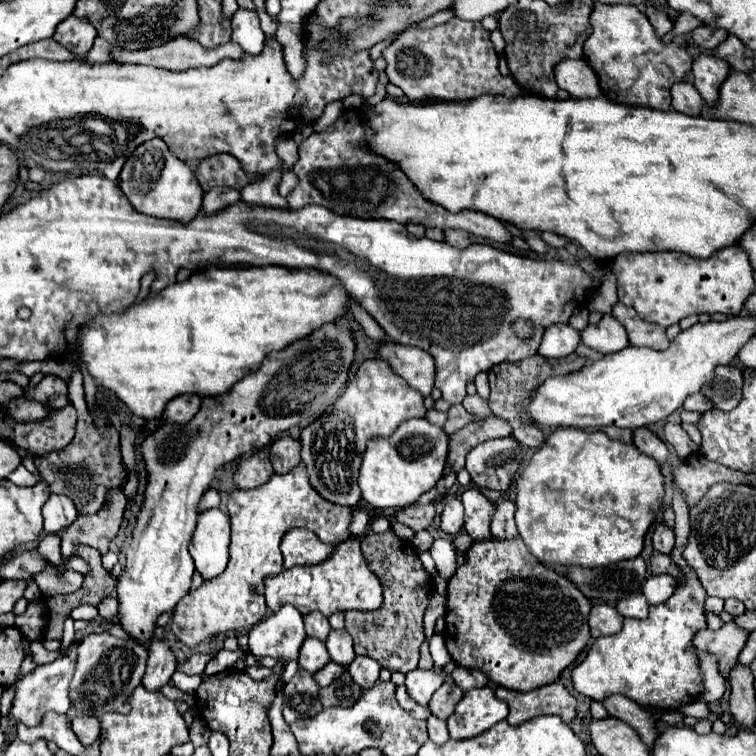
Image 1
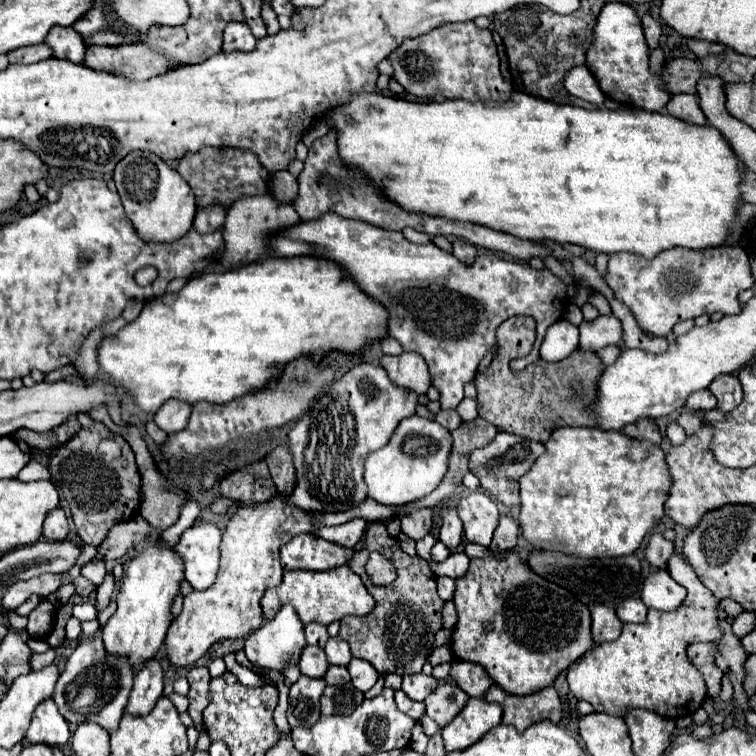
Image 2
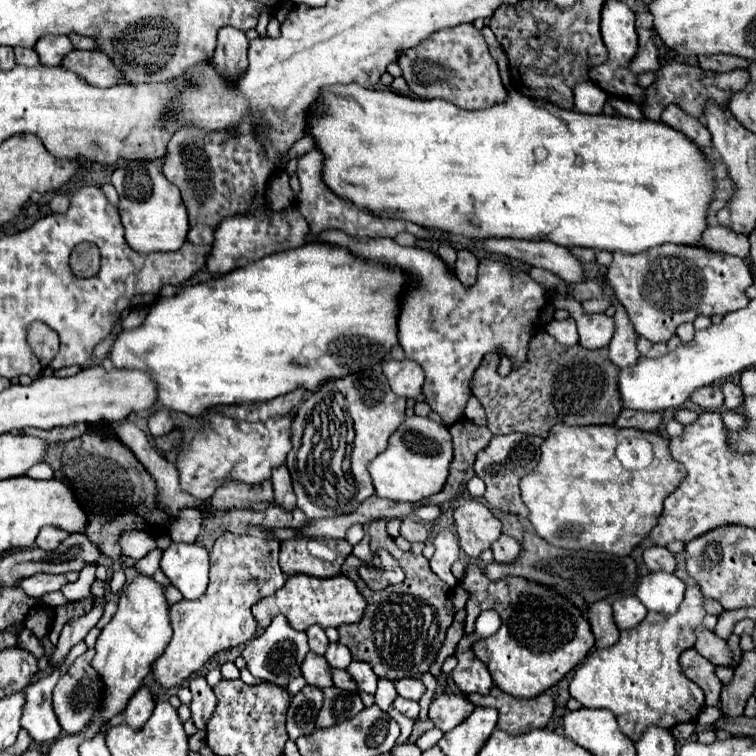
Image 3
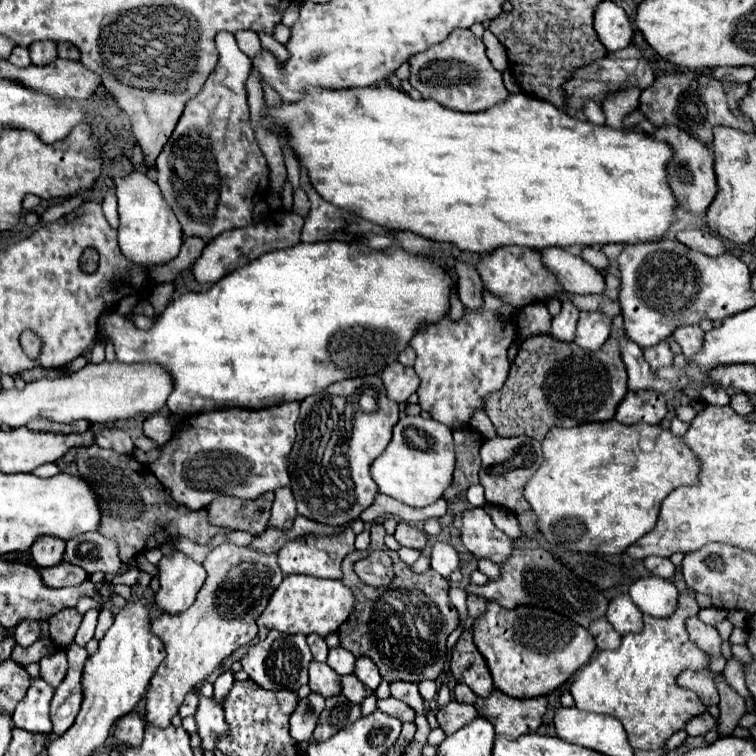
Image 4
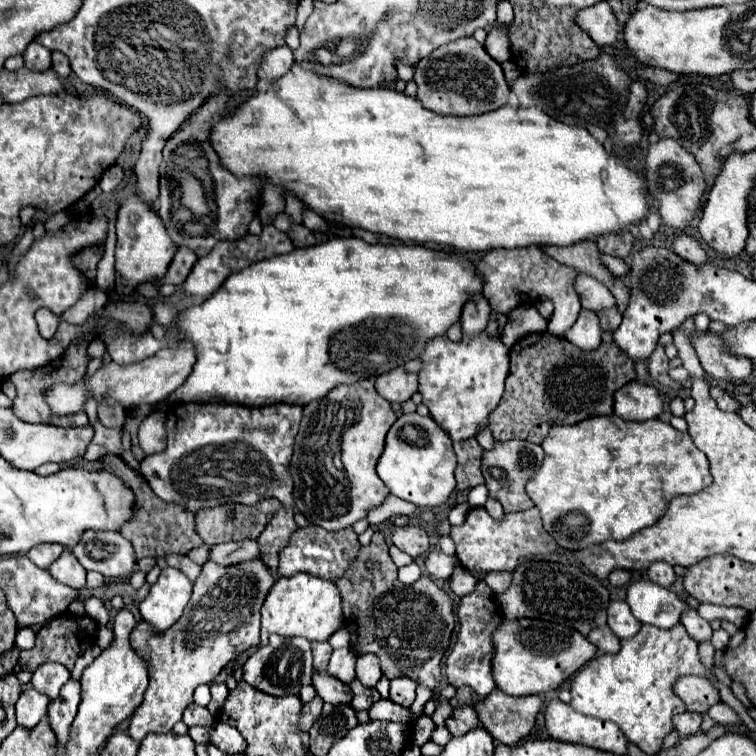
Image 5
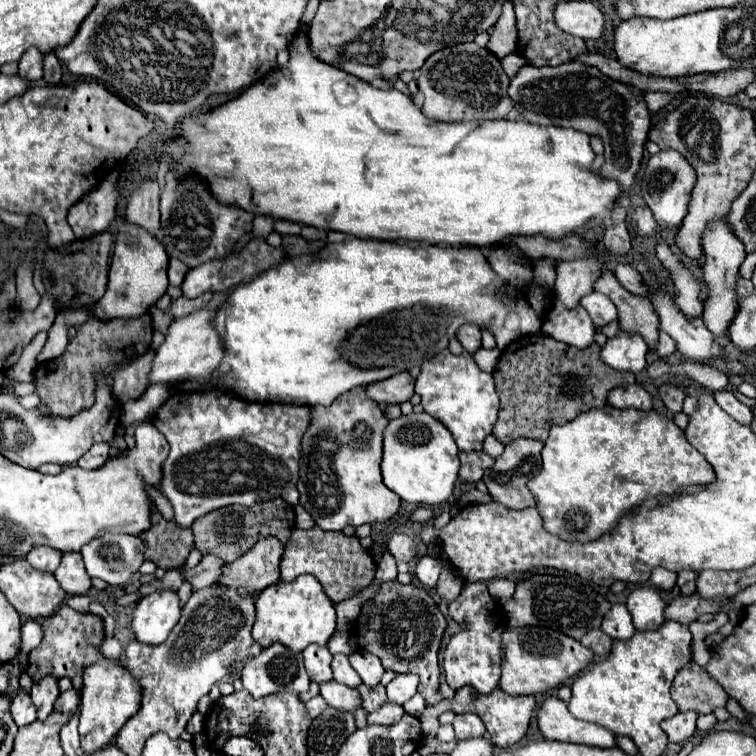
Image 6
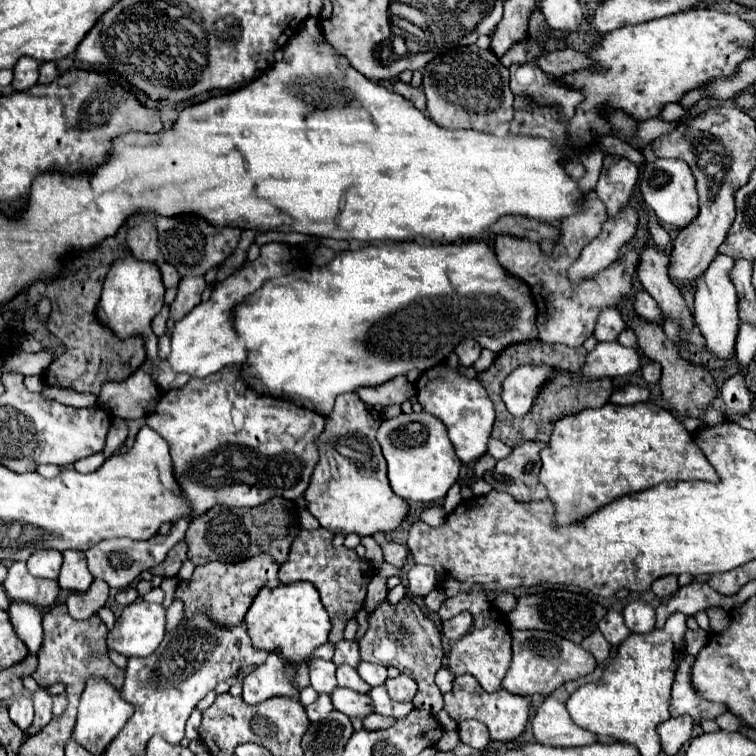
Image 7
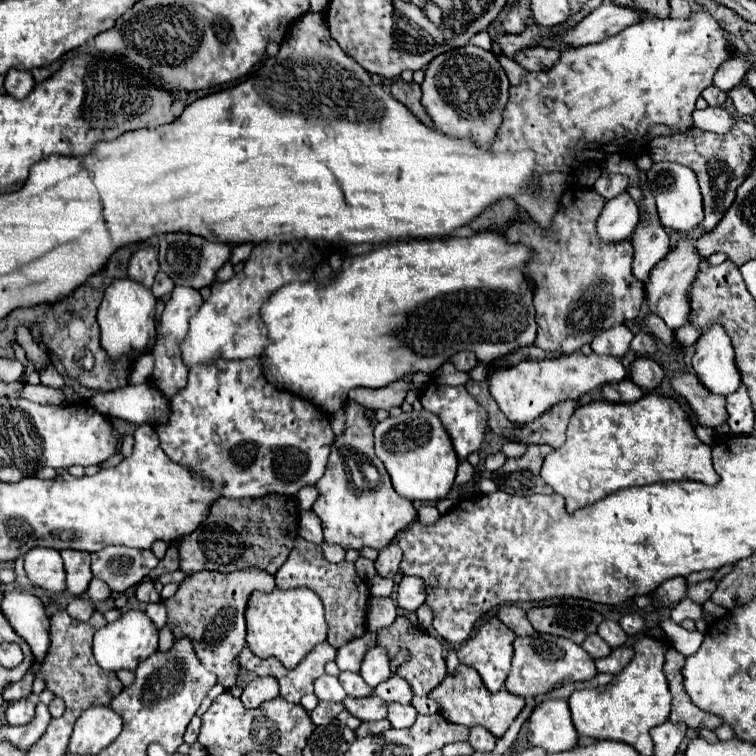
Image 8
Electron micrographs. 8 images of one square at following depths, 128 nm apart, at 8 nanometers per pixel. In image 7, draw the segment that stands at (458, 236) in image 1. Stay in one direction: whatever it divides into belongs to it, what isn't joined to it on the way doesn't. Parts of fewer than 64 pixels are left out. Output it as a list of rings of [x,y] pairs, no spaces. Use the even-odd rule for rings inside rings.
[[[460,342],[458,346],[456,346],[456,356],[458,356],[458,362],[460,362],[460,366],[472,366],[476,360],[478,360],[478,356],[480,356],[480,346],[476,344],[476,342]]]

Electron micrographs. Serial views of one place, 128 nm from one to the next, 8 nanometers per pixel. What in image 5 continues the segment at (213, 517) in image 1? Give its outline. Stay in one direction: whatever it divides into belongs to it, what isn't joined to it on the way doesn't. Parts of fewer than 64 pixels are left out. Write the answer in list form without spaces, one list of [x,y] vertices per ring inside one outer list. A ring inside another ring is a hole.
[[[176,568],[162,570],[158,582],[150,588],[150,594],[140,602],[138,610],[142,622],[154,632],[166,632],[176,624],[190,600],[192,582]]]

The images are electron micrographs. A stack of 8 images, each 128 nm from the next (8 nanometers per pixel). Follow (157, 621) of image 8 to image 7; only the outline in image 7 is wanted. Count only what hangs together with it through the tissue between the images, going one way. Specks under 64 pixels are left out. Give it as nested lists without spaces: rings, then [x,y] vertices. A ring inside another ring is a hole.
[[[164,578],[162,580],[160,587],[165,593],[165,598],[162,602],[162,606],[164,606],[164,608],[168,608],[168,606],[170,606],[174,600],[174,594],[177,587],[177,584],[175,583],[176,580],[174,578]]]

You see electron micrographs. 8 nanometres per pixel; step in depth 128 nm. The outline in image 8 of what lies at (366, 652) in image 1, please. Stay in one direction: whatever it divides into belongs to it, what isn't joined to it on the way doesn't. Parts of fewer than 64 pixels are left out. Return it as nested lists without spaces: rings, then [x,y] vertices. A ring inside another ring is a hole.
[[[398,616],[392,626],[388,626],[388,628],[384,628],[384,630],[378,632],[378,640],[376,642],[380,646],[388,648],[390,658],[394,658],[400,648],[410,650],[412,660],[406,662],[406,664],[402,664],[398,668],[398,674],[404,680],[410,682],[412,692],[414,692],[412,706],[418,710],[418,714],[438,714],[438,704],[432,702],[432,700],[428,700],[428,692],[432,688],[436,688],[440,684],[440,680],[444,680],[444,676],[446,676],[446,660],[442,656],[442,644],[440,644],[440,640],[436,636],[428,636],[428,634],[420,632],[420,628],[416,628],[414,624],[410,624],[404,616]]]

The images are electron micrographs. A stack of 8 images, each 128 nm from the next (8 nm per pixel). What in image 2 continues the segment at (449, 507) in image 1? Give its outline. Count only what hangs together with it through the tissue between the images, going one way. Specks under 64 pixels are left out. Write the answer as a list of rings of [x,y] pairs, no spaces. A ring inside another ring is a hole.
[[[450,510],[444,516],[442,528],[440,528],[440,534],[438,534],[438,540],[448,550],[456,550],[462,544],[462,524],[460,524],[460,518],[456,516],[456,510]]]

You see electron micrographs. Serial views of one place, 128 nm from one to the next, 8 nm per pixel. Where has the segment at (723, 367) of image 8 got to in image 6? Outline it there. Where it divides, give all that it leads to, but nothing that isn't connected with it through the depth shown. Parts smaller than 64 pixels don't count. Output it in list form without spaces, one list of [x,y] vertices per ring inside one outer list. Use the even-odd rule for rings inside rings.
[[[726,218],[716,220],[710,224],[710,228],[704,232],[704,266],[702,266],[702,282],[708,288],[708,296],[704,300],[704,314],[702,320],[706,328],[714,336],[728,336],[728,326],[736,316],[738,310],[738,296],[736,296],[736,284],[738,284],[738,268],[744,262],[744,246],[740,246],[740,240],[730,232]]]

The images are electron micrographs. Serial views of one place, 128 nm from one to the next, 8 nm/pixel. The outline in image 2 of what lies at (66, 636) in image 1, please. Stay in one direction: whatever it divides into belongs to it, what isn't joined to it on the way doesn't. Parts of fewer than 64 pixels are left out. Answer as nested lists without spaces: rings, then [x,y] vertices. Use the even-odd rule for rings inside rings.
[[[50,648],[48,652],[42,652],[42,654],[34,654],[32,656],[32,668],[34,670],[40,670],[40,668],[52,664],[55,658],[56,650],[54,648]]]

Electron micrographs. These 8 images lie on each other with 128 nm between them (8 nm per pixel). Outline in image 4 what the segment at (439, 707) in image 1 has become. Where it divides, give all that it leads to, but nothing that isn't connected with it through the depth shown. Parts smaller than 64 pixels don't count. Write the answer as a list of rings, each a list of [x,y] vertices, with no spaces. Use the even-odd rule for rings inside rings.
[[[452,700],[446,708],[442,708],[438,712],[438,724],[446,734],[454,734],[456,730],[466,726],[476,716],[478,716],[478,712],[472,704],[460,704],[460,702]]]

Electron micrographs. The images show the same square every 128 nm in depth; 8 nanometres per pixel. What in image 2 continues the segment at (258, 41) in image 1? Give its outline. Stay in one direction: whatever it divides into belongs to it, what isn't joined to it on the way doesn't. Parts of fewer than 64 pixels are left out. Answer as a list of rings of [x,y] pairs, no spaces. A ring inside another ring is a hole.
[[[232,22],[224,28],[224,36],[222,36],[222,50],[230,52],[230,50],[244,50],[250,52],[256,46],[256,38],[252,36],[248,24],[244,22]]]

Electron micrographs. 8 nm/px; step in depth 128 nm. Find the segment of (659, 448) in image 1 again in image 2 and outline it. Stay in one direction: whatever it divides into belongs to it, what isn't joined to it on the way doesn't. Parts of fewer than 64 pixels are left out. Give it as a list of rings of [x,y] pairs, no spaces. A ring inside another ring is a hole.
[[[640,418],[640,420],[632,422],[632,424],[626,424],[626,426],[622,428],[622,432],[624,432],[626,436],[634,438],[634,440],[648,440],[648,442],[652,442],[652,444],[660,444],[660,442],[662,442],[662,436],[660,436],[660,432],[658,432],[658,426],[656,426],[656,422],[650,420],[650,418]]]

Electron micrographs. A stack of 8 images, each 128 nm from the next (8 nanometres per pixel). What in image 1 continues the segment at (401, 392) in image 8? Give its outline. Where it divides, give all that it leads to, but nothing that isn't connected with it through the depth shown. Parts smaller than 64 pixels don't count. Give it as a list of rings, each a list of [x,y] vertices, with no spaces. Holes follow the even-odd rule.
[[[386,342],[380,346],[380,358],[388,362],[392,372],[404,378],[422,396],[428,396],[434,388],[434,360],[428,352],[402,346],[396,342]]]

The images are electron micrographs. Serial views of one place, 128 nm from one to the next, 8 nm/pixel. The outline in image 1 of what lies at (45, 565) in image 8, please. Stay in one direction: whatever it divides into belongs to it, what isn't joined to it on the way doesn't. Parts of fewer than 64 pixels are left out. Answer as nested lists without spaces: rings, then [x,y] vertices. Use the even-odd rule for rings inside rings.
[[[52,494],[50,500],[42,508],[44,514],[44,530],[46,534],[60,534],[64,532],[78,516],[72,500],[68,496],[56,496]]]

